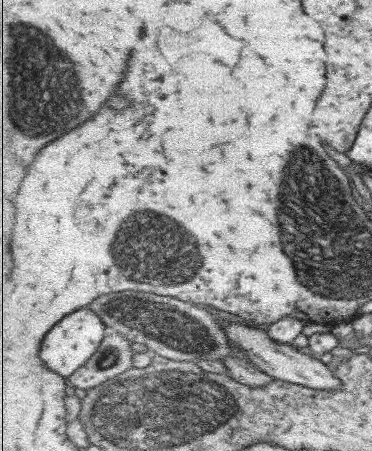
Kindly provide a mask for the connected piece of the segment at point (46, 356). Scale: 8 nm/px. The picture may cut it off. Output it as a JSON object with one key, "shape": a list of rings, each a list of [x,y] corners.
{"shape":[[[83,307],[64,317],[44,338],[43,348],[40,350],[43,362],[61,376],[70,378],[94,357],[109,331],[103,318],[94,309]]]}

